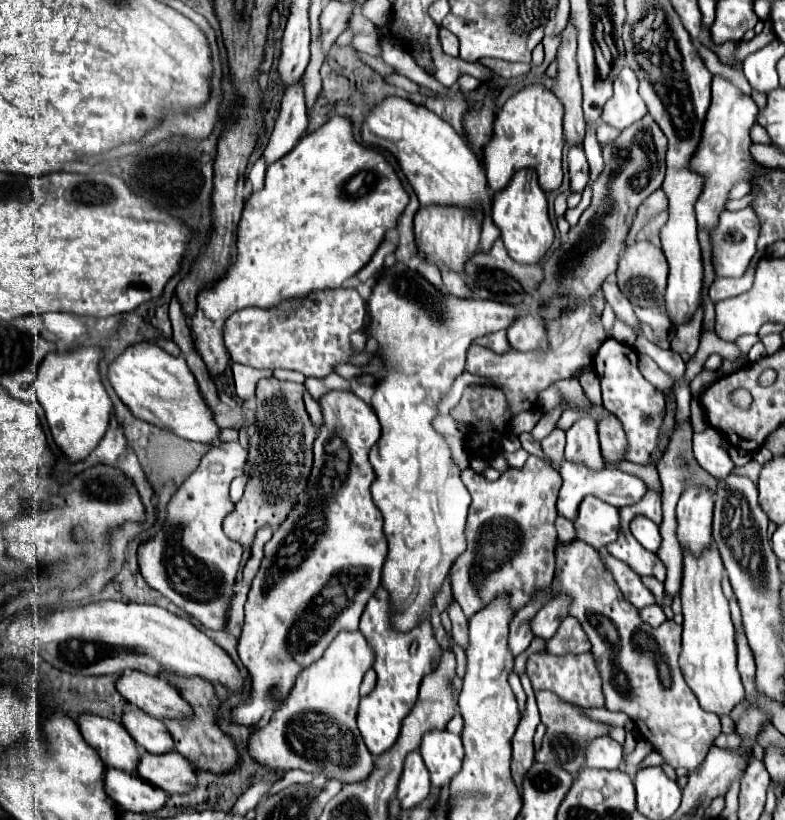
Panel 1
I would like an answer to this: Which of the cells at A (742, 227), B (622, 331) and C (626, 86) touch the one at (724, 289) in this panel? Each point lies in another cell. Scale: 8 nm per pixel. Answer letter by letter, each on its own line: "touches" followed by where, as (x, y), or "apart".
A: touches (740, 276)
B: apart
C: apart

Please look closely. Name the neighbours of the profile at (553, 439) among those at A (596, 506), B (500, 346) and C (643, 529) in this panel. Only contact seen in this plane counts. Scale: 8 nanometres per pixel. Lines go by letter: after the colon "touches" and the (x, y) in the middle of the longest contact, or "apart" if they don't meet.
A: apart
B: apart
C: apart

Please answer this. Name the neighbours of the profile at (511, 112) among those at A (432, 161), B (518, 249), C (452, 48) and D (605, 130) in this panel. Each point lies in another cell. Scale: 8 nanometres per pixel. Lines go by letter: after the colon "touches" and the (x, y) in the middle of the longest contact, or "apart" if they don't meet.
A: touches (486, 176)
B: touches (521, 169)
C: apart
D: apart

